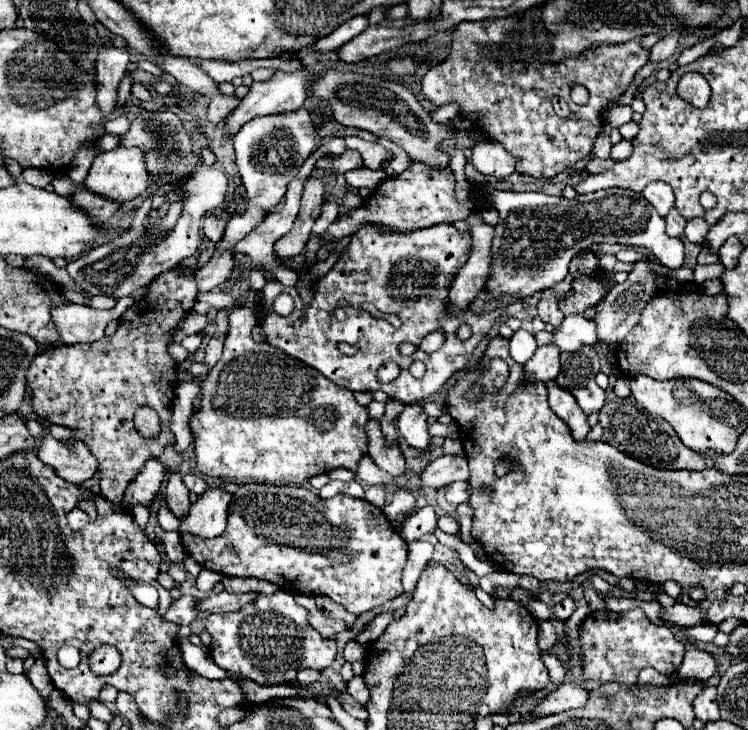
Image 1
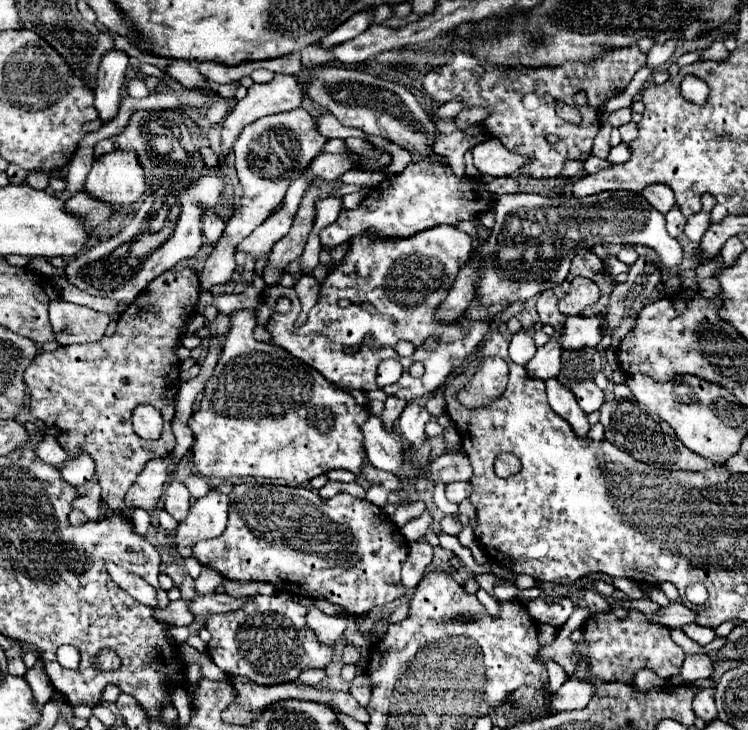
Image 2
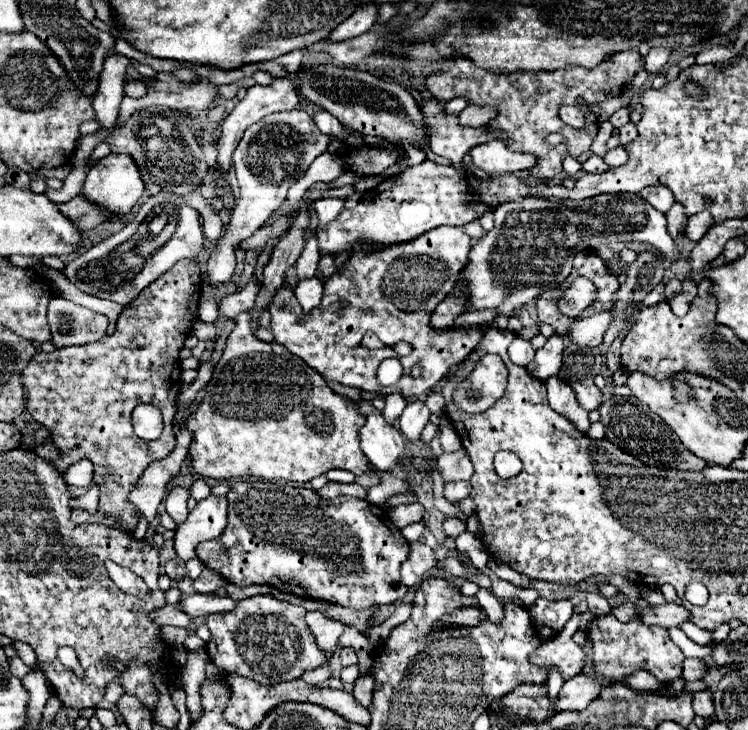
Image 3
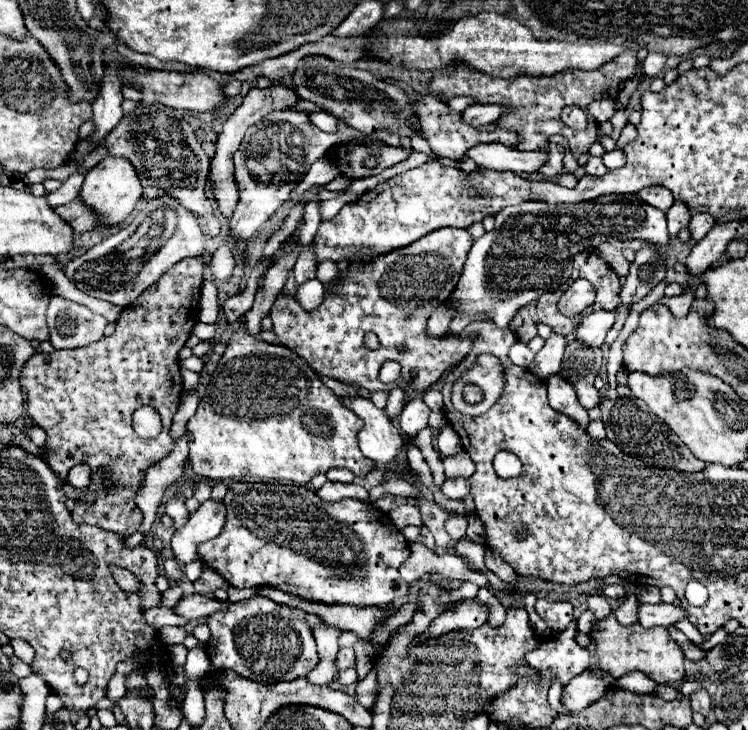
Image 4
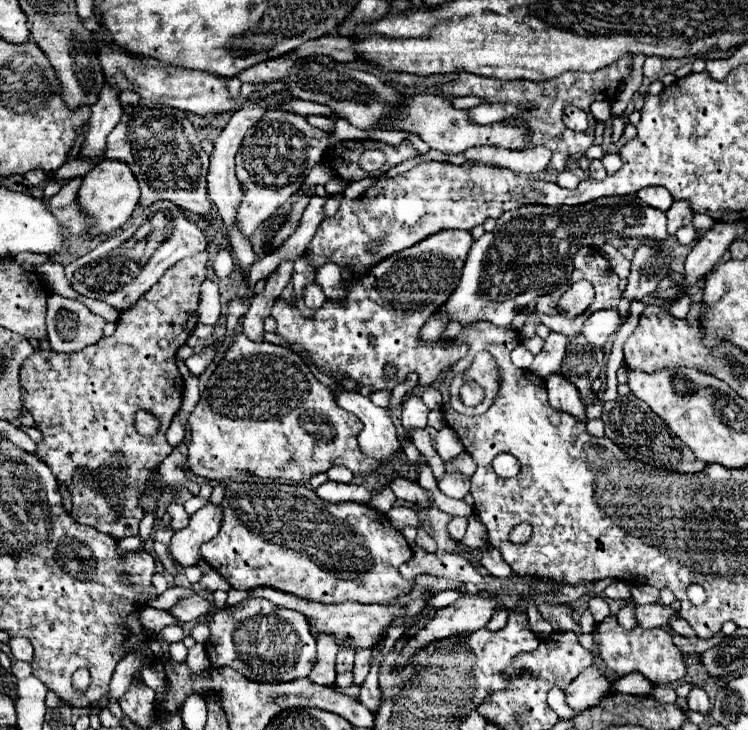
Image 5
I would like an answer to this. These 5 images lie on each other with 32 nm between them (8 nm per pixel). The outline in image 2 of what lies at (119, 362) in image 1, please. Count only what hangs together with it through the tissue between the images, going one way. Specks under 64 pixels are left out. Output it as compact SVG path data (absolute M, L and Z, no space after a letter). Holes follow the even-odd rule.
M188 262L176 264L176 268L164 272L148 284L148 288L122 312L117 320L117 328L112 336L104 336L92 344L72 344L60 346L52 352L40 352L24 372L24 382L30 390L30 412L34 418L46 422L48 426L58 426L64 434L58 442L68 450L70 456L76 456L80 448L92 454L96 460L96 480L102 486L102 502L114 514L124 514L132 520L132 510L124 506L124 496L134 484L136 476L142 472L144 464L152 458L164 456L174 448L176 438L170 430L174 416L174 400L180 386L180 362L174 356L182 326L188 316L194 314L198 302L198 278L196 270ZM140 404L150 404L160 410L164 418L164 432L158 440L142 440L132 428L132 412Z

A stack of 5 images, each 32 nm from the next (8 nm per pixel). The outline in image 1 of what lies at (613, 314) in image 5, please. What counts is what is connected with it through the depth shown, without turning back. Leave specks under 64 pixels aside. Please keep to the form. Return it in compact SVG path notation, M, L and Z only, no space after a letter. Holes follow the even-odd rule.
M566 316L564 322L554 332L536 332L538 346L556 344L560 352L574 352L582 346L596 344L596 326L594 320L584 316Z

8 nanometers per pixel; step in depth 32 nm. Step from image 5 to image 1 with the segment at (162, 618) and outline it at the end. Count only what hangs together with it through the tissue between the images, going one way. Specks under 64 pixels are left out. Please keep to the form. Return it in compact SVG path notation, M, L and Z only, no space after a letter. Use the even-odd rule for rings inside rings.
M180 596L178 600L172 602L172 606L164 614L164 618L184 626L184 624L192 624L196 620L196 614L198 614L196 612L196 598L194 596Z

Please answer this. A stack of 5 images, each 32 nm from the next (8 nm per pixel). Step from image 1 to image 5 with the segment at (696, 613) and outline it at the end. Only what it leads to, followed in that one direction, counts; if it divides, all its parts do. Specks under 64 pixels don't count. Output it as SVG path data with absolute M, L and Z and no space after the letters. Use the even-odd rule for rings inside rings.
M662 604L636 606L636 620L642 628L658 628L658 626L664 628L676 618L680 618L680 614L672 606L662 606Z

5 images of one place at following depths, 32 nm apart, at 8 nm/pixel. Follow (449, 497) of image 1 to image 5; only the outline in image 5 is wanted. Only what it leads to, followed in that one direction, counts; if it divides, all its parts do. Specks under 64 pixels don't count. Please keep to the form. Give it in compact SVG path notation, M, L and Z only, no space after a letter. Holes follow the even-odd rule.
M444 474L438 488L450 498L464 498L470 492L470 480L460 474Z

